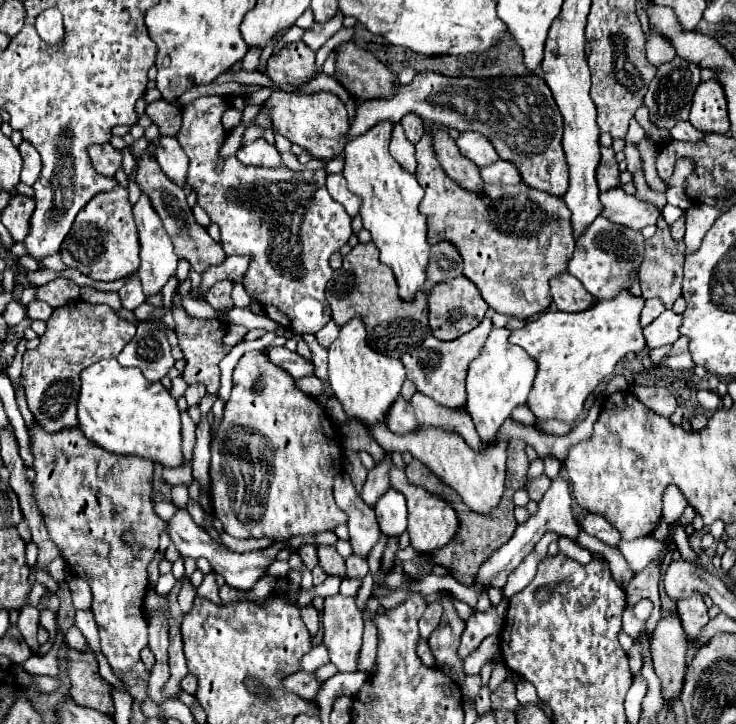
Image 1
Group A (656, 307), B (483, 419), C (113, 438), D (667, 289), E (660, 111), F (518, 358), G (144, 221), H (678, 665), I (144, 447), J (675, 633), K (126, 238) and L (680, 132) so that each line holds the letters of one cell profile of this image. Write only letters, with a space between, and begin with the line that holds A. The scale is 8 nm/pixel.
A
B F
C I
D
E
G
H J
K
L

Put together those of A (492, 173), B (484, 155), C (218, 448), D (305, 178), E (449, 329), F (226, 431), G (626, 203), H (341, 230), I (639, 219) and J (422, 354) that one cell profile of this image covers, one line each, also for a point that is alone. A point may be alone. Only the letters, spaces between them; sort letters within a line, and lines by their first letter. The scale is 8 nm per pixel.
A
B
C F
D H
E
G I
J

